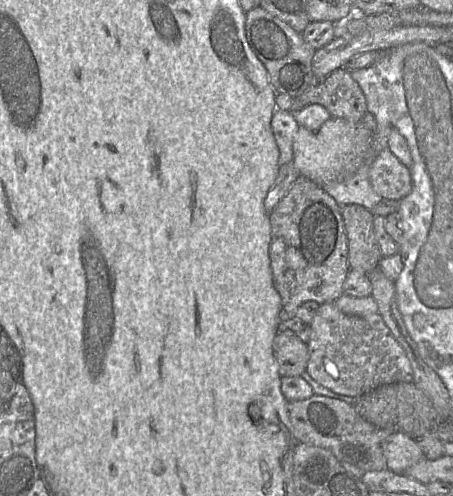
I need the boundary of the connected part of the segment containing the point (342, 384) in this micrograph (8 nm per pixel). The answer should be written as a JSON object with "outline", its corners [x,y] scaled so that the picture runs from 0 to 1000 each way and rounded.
{"outline":[[[740,609],[709,613],[684,651],[678,698],[678,752],[704,774],[751,796],[790,802],[850,774],[912,768],[912,744],[894,706],[870,681],[839,631],[792,639],[759,633]]]}

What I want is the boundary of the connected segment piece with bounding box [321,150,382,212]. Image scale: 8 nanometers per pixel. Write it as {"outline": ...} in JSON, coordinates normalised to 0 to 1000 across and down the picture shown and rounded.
{"outline":[[[819,302],[790,341],[766,359],[709,373],[748,415],[790,411],[819,427],[843,401],[823,383],[815,365],[815,331],[823,313],[826,308]]]}

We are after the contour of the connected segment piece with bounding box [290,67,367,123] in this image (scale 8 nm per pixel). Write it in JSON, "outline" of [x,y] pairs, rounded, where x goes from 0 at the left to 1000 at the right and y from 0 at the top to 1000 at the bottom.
{"outline":[[[757,135],[740,139],[664,192],[649,196],[640,224],[693,208],[713,212],[733,236],[779,248],[795,246],[810,226],[799,179],[775,155],[773,143]]]}

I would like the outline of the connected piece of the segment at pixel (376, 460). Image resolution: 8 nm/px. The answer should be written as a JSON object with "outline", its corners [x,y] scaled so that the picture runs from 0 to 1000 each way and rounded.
{"outline":[[[693,794],[671,806],[638,808],[636,831],[645,871],[658,891],[726,907],[784,960],[799,962],[804,954],[815,950],[857,946],[845,893],[868,869],[841,865],[815,853],[788,833],[779,817],[748,804]]]}

